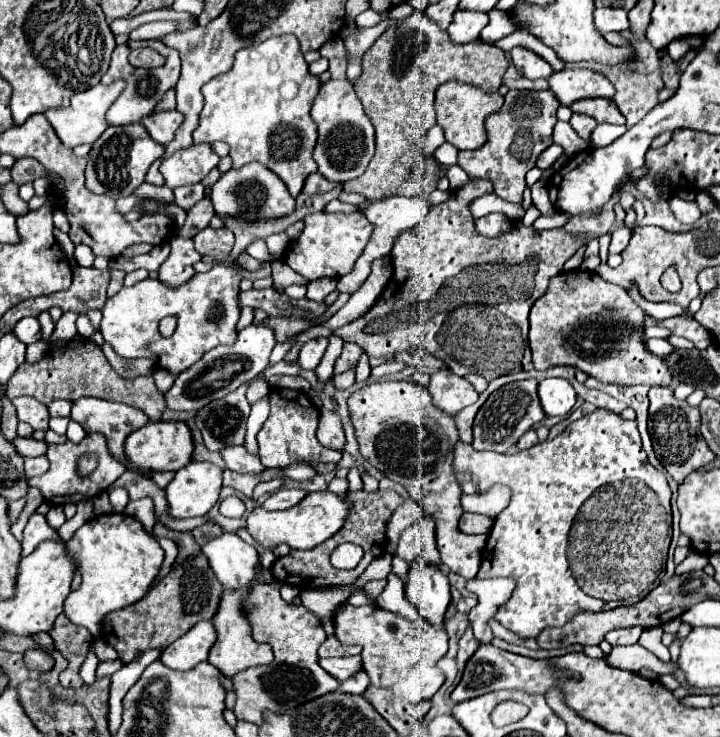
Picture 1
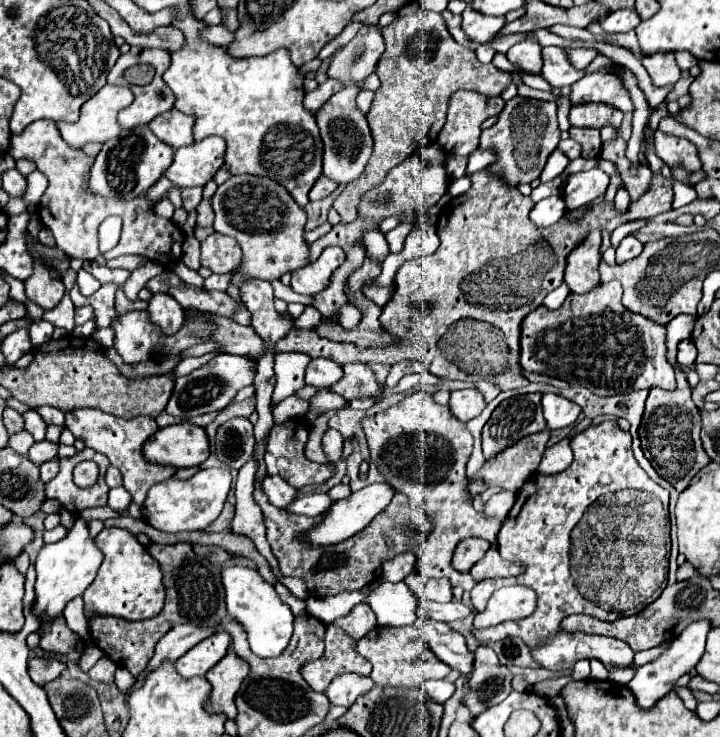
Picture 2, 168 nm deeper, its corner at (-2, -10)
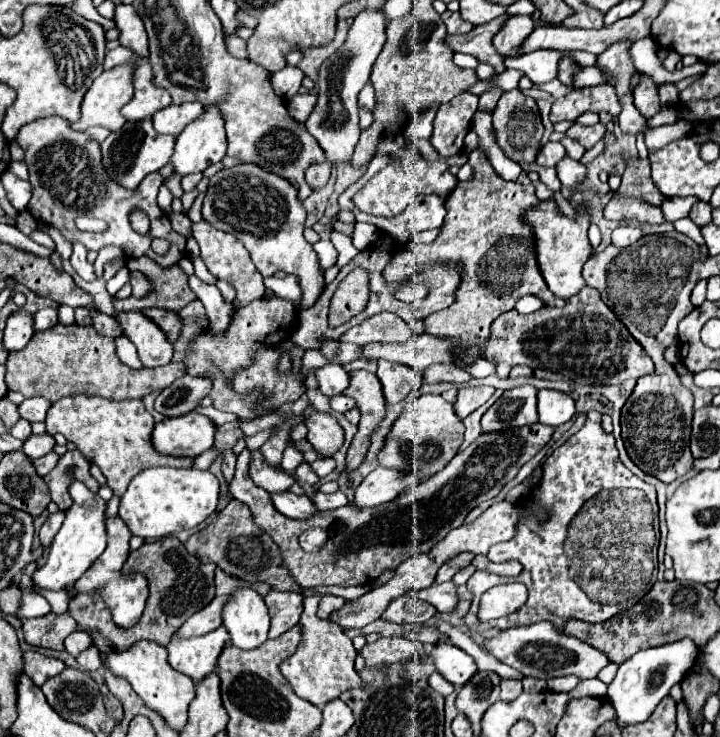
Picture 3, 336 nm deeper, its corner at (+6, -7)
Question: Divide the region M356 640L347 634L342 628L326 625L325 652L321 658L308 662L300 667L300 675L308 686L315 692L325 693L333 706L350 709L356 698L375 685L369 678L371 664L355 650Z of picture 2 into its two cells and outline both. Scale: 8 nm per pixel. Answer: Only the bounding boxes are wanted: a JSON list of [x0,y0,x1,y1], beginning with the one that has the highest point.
[[300,624,371,693],[325,673,375,709]]

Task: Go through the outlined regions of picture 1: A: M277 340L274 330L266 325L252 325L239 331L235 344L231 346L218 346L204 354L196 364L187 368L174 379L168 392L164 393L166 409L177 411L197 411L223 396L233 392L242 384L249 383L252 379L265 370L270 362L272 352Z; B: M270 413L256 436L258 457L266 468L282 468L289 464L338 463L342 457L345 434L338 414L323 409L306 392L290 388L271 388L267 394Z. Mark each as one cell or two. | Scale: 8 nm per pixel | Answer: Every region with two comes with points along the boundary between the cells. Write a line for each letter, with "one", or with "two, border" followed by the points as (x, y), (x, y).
A: one
B: two, border (320, 408), (317, 428), (314, 432), (315, 437), (324, 446), (342, 450)

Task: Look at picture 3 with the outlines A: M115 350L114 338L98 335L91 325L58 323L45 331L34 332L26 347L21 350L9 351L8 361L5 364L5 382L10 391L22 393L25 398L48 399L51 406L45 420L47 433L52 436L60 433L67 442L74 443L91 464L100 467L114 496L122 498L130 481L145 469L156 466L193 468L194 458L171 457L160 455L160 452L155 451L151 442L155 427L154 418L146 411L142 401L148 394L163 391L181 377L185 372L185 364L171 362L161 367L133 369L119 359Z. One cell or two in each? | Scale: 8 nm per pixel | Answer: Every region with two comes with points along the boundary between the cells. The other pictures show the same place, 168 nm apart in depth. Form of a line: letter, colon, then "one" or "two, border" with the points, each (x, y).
A: two, border (141, 400), (131, 398), (112, 401), (107, 398), (83, 393), (62, 397), (51, 403)

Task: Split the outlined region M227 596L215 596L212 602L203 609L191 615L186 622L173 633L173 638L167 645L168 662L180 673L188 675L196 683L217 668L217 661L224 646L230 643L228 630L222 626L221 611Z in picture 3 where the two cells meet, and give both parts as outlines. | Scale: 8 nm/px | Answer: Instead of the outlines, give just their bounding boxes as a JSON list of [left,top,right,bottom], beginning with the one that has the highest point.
[[173,596,227,638],[167,626,230,683]]

